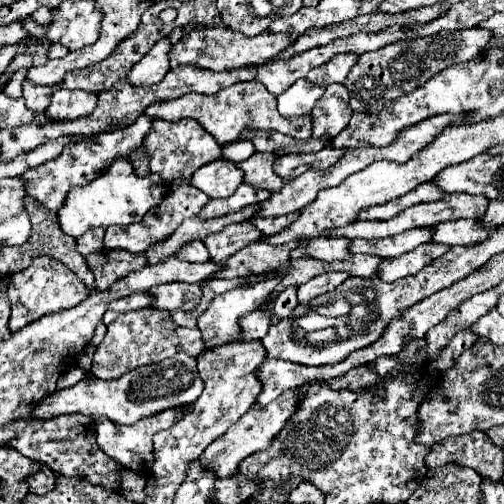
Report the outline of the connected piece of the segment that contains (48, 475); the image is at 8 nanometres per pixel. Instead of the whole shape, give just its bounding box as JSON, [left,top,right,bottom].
[29,466,55,494]

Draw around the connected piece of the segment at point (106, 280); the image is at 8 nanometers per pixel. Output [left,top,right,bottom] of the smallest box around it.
[85,248,145,290]

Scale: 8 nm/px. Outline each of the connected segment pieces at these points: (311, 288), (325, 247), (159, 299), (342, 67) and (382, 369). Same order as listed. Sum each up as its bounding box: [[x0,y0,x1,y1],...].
[[297,272,349,304],[291,238,351,262],[149,282,201,310],[325,54,357,84],[375,356,397,374]]

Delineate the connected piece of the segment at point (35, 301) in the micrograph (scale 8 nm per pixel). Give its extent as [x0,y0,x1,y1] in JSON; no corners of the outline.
[7,256,91,332]

